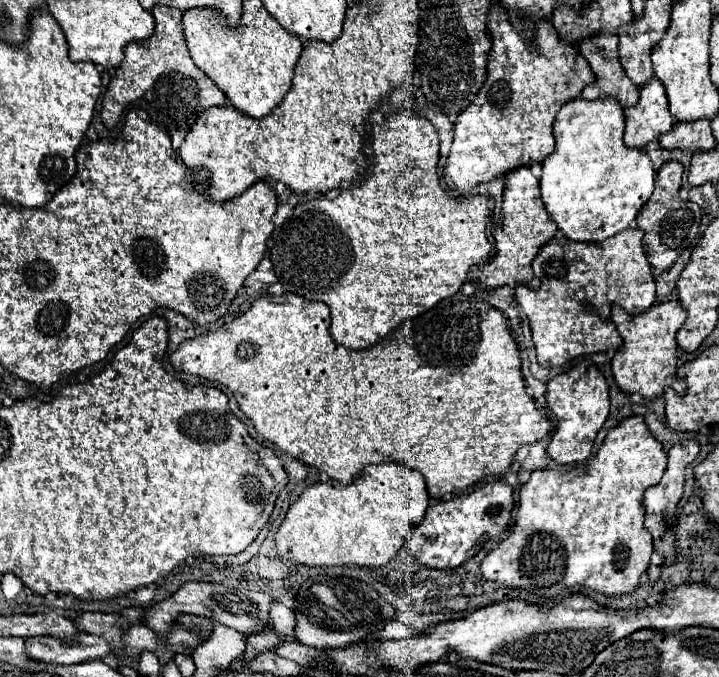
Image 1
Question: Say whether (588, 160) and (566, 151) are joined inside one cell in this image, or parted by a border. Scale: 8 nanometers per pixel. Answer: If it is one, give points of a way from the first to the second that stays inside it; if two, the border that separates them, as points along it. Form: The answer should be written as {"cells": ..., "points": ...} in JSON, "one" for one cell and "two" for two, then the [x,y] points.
{"cells":"one","points":[[577,155]]}

